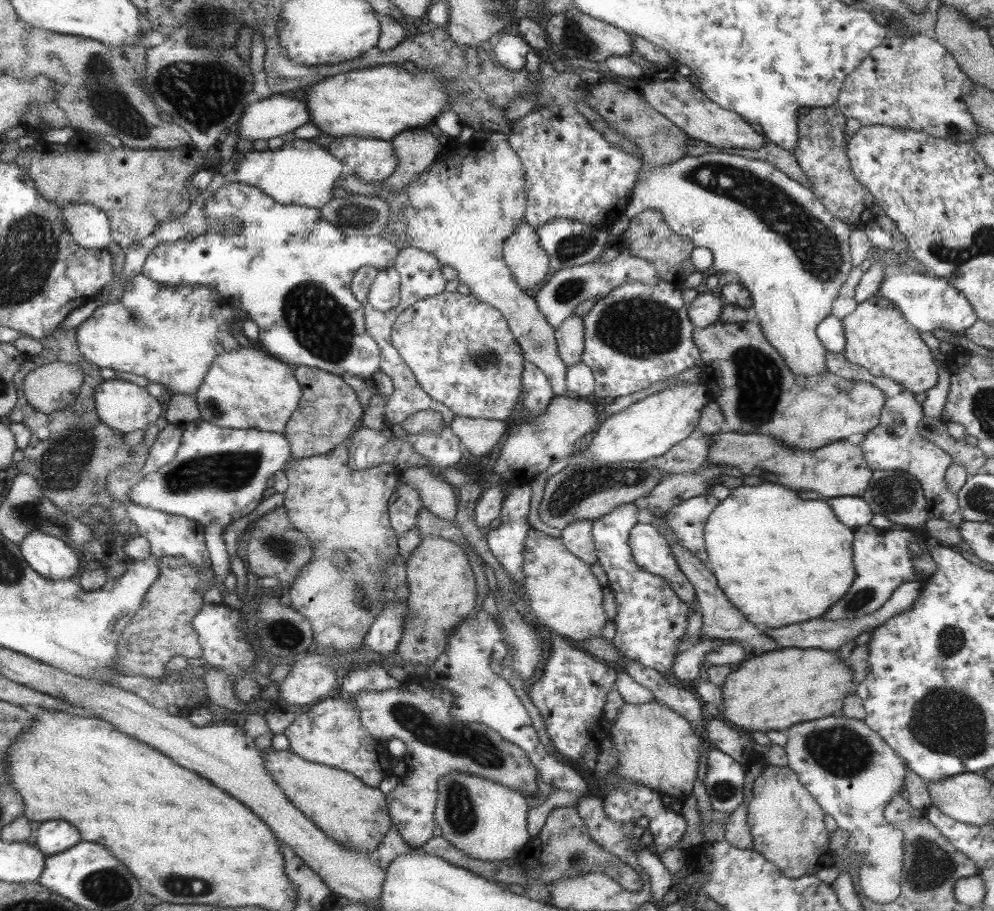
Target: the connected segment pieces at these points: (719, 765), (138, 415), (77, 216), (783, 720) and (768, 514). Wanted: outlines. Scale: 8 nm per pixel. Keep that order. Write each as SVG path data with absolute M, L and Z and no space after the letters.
M709 747L704 787L716 814L728 816L743 800L744 768L731 756Z
M106 380L97 386L97 413L101 421L107 426L120 430L123 433L149 430L153 424L161 421L161 407L157 398L133 382L127 380Z
M89 203L70 204L62 209L75 242L87 249L107 249L114 241L108 214Z
M781 648L775 652L761 654L757 658L751 658L743 662L737 670L733 670L729 676L725 676L720 684L721 712L719 718L724 722L731 722L740 731L766 732L768 730L783 731L791 725L796 725L805 720L837 715L843 706L845 697L853 693L854 685L851 680L851 669L848 663L838 659L835 651L819 650L817 648L795 650L795 648Z
M763 482L759 486L742 485L738 488L730 490L730 493L709 514L708 520L704 526L704 543L707 554L711 560L711 572L719 584L719 588L723 590L723 594L727 596L727 600L743 612L743 616L751 622L751 624L763 624L765 628L779 628L779 626L787 626L787 624L797 624L797 622L805 622L811 618L821 617L831 608L831 604L835 605L848 589L851 588L852 582L856 578L856 567L853 564L852 528L841 524L837 517L833 514L829 503L825 499L807 499L803 500L797 497L796 492L783 488L771 482Z

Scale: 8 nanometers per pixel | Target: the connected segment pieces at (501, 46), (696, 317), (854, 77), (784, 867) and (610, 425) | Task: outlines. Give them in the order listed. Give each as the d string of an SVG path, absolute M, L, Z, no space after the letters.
M513 30L499 35L497 43L493 46L492 53L497 62L507 70L523 70L525 57L531 47Z
M708 290L697 296L687 305L688 318L693 328L705 328L719 320L723 299L718 290Z
M912 33L909 36L897 34L885 38L879 46L869 52L868 56L844 78L837 102L834 106L845 118L855 118L860 126L897 126L909 130L924 131L933 134L937 139L951 143L970 145L978 136L978 125L969 114L964 103L964 96L974 88L972 79L960 69L952 54L945 50L935 39L923 33Z
M766 765L753 782L746 811L747 826L753 839L752 850L776 863L780 873L788 878L815 875L821 868L834 863L827 848L823 811L815 801L787 765Z
M695 382L693 385L679 384L673 389L664 389L642 398L625 410L603 418L597 428L587 436L582 446L568 456L568 464L581 464L586 460L611 464L615 462L643 462L660 457L673 445L697 431L701 413L708 404L710 390Z

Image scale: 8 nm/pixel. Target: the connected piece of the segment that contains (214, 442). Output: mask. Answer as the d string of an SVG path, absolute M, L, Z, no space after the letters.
M196 419L182 425L180 445L171 462L143 477L143 481L130 492L130 497L141 506L154 508L167 514L178 514L196 520L204 526L204 545L213 576L222 580L220 593L225 604L239 611L241 602L235 591L226 592L223 580L230 574L229 554L221 540L225 525L250 513L261 502L261 493L291 455L288 439L281 433L265 430L235 430Z

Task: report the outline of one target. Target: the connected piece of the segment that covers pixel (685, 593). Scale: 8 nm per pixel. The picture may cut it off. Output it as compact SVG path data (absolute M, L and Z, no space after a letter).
M641 519L628 534L632 557L649 574L668 579L669 585L685 602L695 600L695 588L679 569L676 558L661 532Z

